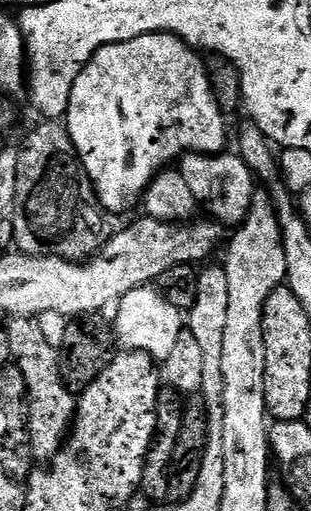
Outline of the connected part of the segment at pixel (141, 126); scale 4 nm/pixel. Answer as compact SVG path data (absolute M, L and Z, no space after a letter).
M146 34L102 46L77 76L65 115L75 150L95 186L99 205L108 215L138 207L156 174L184 154L224 153L228 146L223 121L225 115L211 91L206 61L175 34Z

